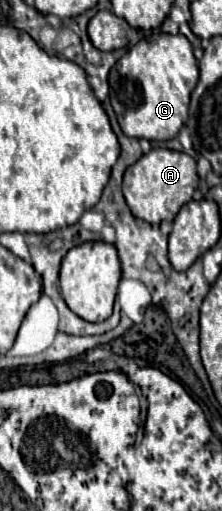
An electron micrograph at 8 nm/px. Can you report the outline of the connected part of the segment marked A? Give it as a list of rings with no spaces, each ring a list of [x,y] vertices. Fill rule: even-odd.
[[[151,149],[147,155],[143,155],[137,163],[133,163],[125,171],[123,195],[127,199],[131,213],[137,219],[143,219],[149,225],[157,227],[161,221],[175,219],[181,205],[185,205],[193,197],[197,183],[199,183],[199,175],[193,157],[171,149]]]

